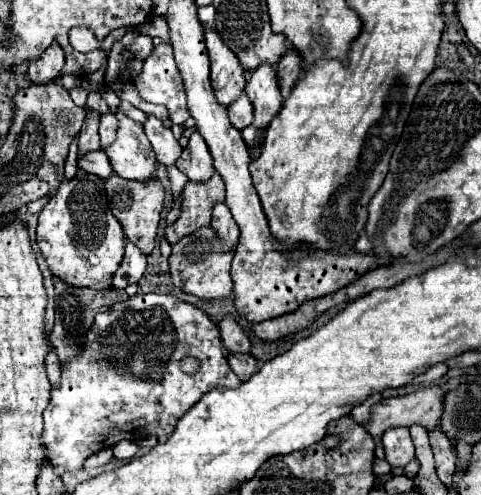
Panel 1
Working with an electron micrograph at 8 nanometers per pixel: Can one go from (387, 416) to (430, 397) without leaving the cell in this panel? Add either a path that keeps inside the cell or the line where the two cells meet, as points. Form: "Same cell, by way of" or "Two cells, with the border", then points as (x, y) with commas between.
Same cell, by way of (386, 412), (409, 414)

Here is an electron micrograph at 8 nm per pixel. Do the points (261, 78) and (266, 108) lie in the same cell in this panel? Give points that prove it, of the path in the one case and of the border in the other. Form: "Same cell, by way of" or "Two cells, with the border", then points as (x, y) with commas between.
Same cell, by way of (272, 87)

